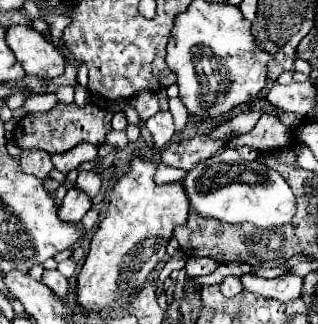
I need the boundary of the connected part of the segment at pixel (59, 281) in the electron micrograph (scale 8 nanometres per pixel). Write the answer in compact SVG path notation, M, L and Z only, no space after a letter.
M45 270L41 282L49 286L57 296L63 296L67 292L67 278L59 270Z

